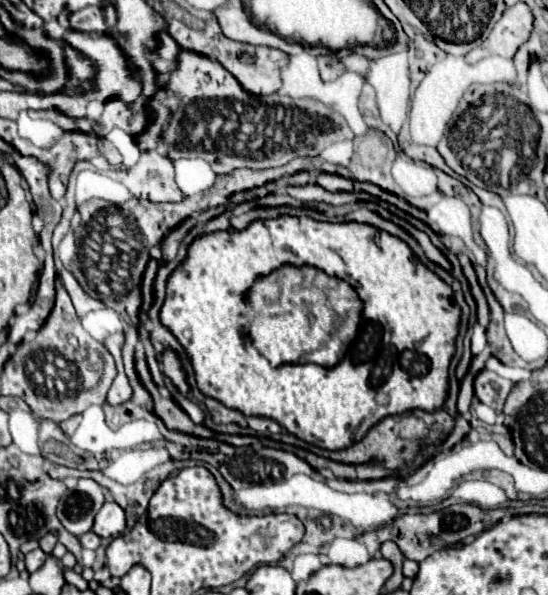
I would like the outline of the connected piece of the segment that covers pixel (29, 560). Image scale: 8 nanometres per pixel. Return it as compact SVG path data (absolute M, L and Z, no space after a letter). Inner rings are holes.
M34 549L34 551L30 551L30 553L24 557L24 563L26 563L28 573L40 569L42 563L44 563L44 559L46 559L46 553L44 553L42 549Z

